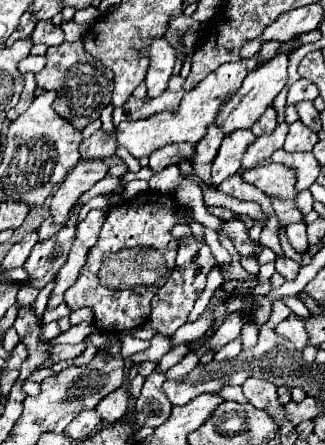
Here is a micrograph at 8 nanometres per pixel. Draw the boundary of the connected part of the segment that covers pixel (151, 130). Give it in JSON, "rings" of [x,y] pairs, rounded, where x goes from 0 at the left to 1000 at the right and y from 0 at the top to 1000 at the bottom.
{"rings":[[[791,124],[778,133],[742,133],[729,142],[692,142],[680,146],[680,155],[643,164],[594,204],[569,209],[563,227],[551,231],[545,254],[483,254],[458,267],[434,267],[434,272],[385,272],[372,276],[354,299],[360,299],[360,321],[378,326],[385,335],[397,335],[397,344],[428,357],[428,353],[458,353],[471,339],[508,330],[508,326],[532,326],[532,321],[606,321],[631,308],[637,285],[662,272],[662,258],[680,249],[680,240],[705,227],[705,218],[717,209],[729,209],[729,200],[742,196],[742,182],[760,173],[760,164],[772,164],[778,155],[791,155],[809,142],[809,133]]]}

